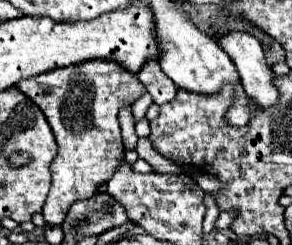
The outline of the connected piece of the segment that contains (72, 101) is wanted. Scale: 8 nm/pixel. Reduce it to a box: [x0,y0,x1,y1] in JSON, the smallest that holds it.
[16,61,146,225]

